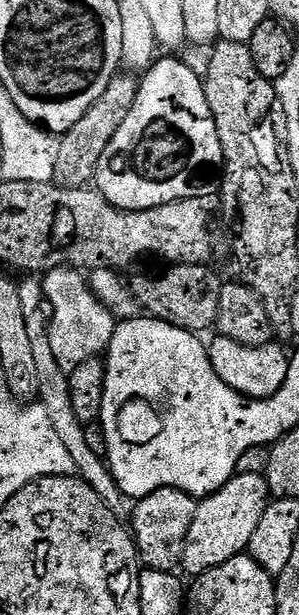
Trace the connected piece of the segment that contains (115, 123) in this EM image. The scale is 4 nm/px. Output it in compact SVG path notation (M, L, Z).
M133 75L114 76L108 90L104 90L104 94L92 106L92 110L88 110L88 114L84 114L84 118L80 118L80 122L76 122L76 126L72 126L72 130L65 132L59 139L54 180L62 187L85 188L97 177L98 163L104 150L108 150L108 142L116 138L116 130L120 130L124 118L128 118L128 110L132 110L132 102L136 102L138 85L139 81Z

